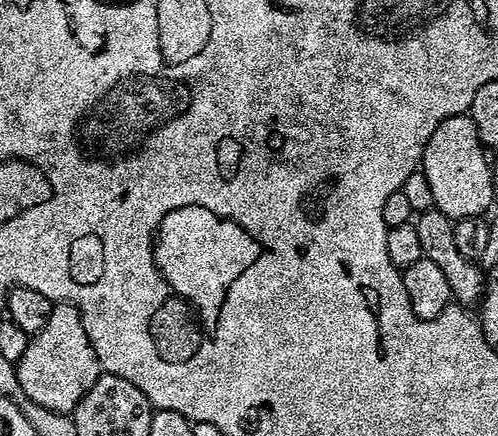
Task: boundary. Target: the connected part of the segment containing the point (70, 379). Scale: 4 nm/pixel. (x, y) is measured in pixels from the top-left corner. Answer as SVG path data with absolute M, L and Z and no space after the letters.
M58 304L48 326L33 337L28 354L16 365L19 384L32 403L44 410L73 414L104 375L104 366L84 330L82 312L71 304Z

